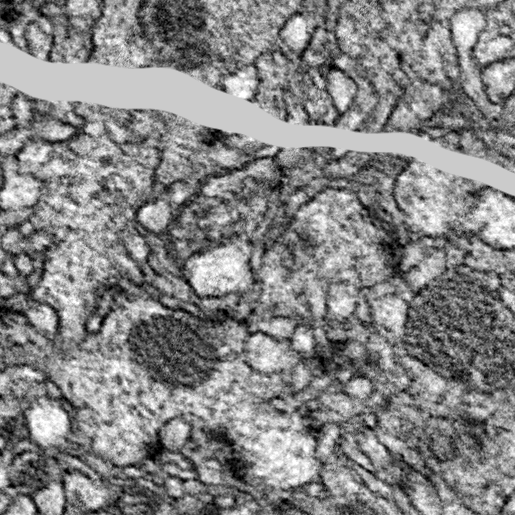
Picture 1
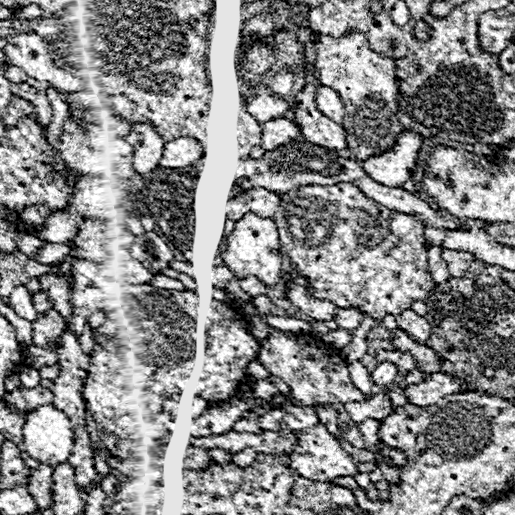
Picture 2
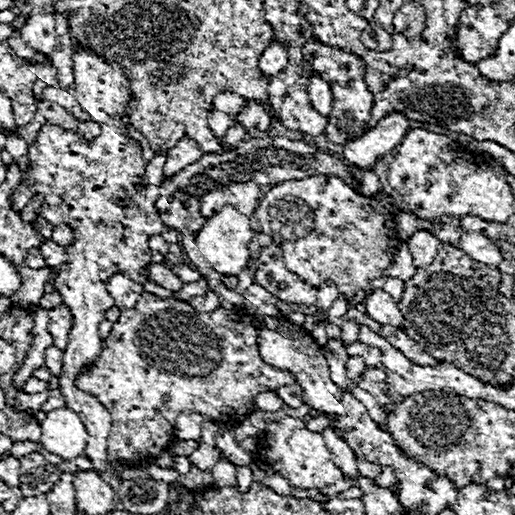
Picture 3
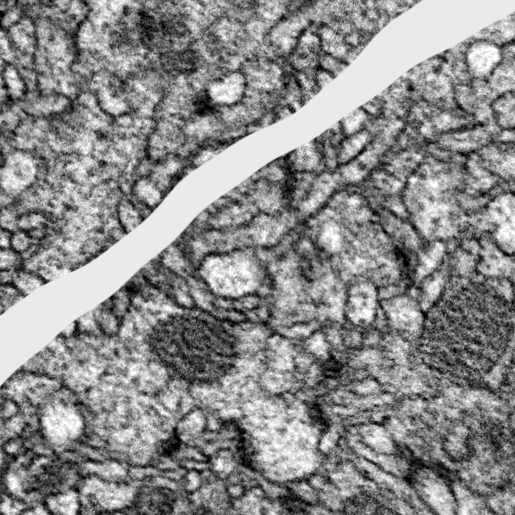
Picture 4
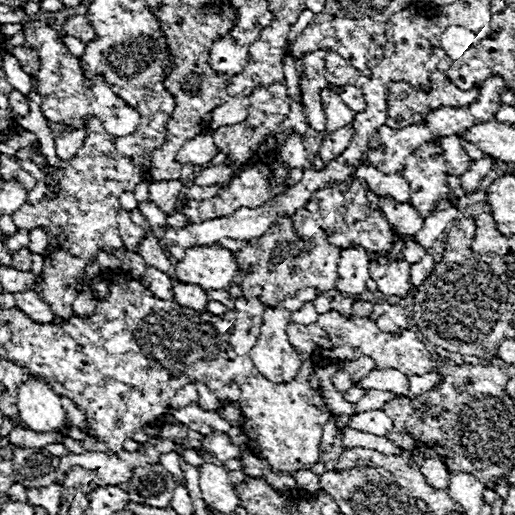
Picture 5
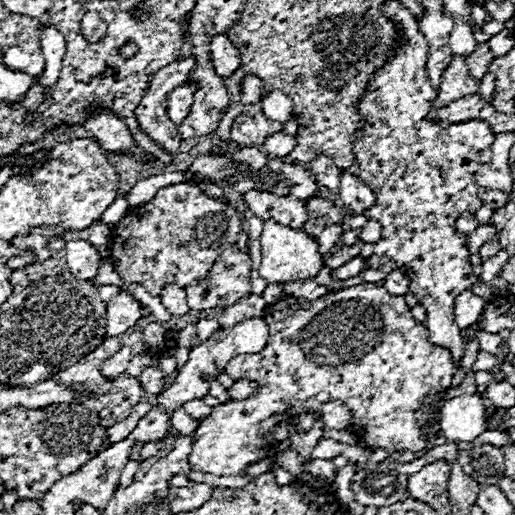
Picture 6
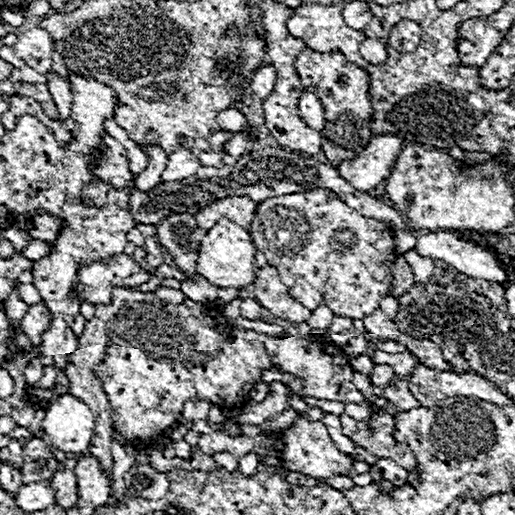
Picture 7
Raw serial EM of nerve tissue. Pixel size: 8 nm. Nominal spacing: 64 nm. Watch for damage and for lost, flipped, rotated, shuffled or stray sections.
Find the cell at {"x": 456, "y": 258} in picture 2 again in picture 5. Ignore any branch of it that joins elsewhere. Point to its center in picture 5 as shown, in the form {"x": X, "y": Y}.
{"x": 421, "y": 272}

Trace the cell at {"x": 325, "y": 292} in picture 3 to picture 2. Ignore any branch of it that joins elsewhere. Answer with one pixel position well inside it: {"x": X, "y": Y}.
{"x": 348, "y": 318}

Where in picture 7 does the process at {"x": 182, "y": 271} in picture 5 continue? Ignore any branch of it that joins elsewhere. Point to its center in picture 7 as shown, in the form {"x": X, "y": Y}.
{"x": 226, "y": 256}

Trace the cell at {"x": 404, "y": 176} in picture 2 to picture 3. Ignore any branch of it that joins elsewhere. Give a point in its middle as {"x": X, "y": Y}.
{"x": 363, "y": 152}

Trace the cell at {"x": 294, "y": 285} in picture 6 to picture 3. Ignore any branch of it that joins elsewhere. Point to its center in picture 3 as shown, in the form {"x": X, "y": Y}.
{"x": 211, "y": 303}

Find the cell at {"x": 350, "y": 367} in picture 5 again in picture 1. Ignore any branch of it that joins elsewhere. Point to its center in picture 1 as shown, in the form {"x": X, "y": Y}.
{"x": 359, "y": 388}

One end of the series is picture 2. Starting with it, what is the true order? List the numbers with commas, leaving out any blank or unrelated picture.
2, 7, 3, 6, 1, 4, 5

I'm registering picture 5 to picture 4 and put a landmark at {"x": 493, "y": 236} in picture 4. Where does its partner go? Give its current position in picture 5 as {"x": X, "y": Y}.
{"x": 491, "y": 217}

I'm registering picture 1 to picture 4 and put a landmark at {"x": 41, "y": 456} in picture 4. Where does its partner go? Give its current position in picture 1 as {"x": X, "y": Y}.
{"x": 27, "y": 450}

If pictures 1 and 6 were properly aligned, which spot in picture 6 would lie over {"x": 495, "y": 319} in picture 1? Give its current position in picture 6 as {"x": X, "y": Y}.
{"x": 18, "y": 313}

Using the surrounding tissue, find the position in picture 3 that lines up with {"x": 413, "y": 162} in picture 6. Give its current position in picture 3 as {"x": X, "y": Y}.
{"x": 112, "y": 173}

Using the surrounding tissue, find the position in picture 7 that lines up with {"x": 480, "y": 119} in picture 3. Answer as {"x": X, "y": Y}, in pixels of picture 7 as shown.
{"x": 476, "y": 133}

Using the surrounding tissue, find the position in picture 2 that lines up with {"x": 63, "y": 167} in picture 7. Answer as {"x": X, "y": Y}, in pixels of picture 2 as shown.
{"x": 62, "y": 168}

